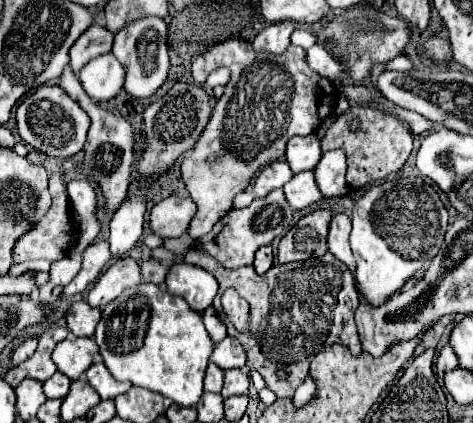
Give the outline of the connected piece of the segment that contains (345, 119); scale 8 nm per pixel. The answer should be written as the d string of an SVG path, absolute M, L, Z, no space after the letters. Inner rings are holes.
M352 106L350 112L336 118L336 122L328 128L326 136L320 140L324 150L344 148L348 160L348 186L366 186L376 180L384 180L386 176L398 172L406 158L412 152L412 134L410 130L392 114L382 112L372 106ZM358 120L358 130L350 130L350 122Z

